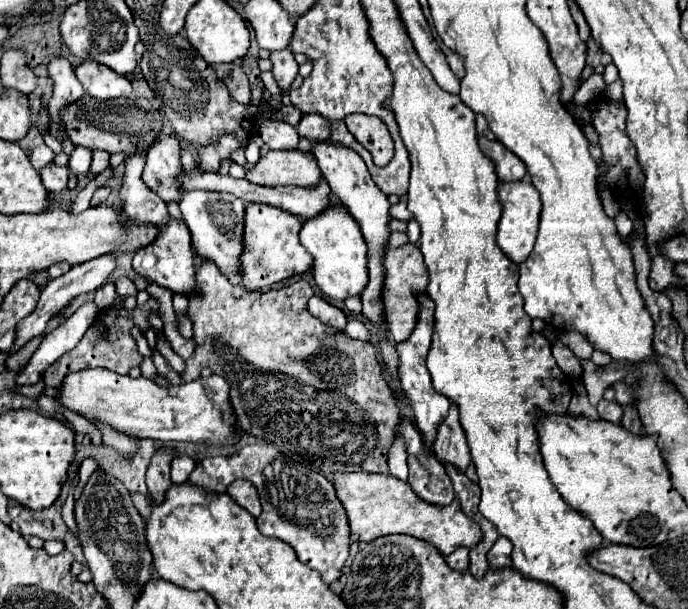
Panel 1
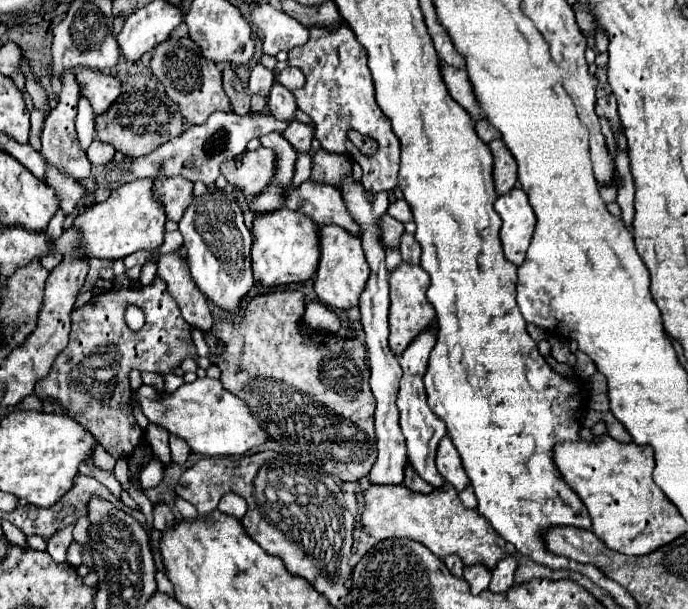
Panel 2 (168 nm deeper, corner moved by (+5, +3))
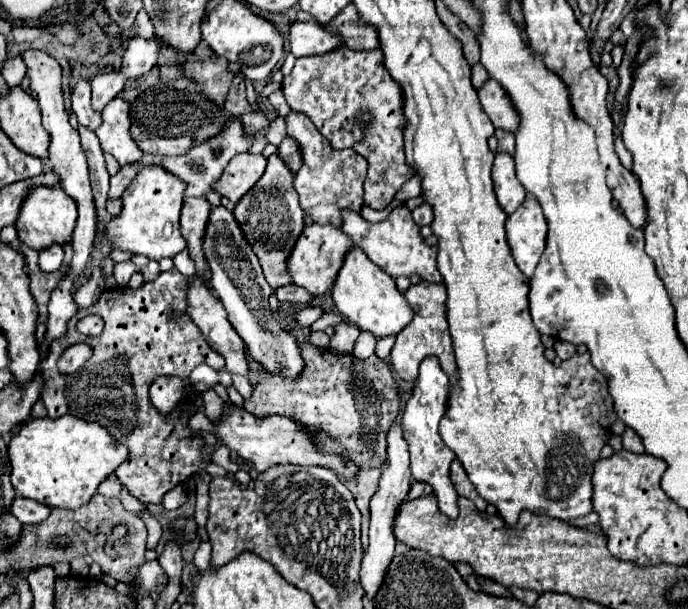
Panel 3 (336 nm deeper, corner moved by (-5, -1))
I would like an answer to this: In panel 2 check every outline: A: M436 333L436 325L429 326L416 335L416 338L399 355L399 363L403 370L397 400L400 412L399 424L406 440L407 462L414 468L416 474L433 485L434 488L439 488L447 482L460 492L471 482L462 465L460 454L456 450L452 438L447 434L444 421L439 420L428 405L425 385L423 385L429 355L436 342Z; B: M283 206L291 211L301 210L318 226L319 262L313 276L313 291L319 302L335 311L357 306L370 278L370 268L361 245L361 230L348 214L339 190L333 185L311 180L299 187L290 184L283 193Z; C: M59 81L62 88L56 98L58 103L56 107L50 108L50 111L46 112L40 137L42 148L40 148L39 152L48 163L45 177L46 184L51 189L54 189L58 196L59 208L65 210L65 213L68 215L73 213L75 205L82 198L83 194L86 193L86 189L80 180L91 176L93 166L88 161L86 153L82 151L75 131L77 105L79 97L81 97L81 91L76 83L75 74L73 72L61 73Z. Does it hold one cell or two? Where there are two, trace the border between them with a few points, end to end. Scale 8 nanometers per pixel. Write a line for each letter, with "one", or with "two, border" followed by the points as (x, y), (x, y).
A: two, border (447, 434), (438, 443), (434, 458), (435, 466), (445, 481)
B: two, border (318, 226), (333, 223), (359, 237)
C: two, border (48, 164), (53, 165), (60, 172), (74, 176), (79, 180)

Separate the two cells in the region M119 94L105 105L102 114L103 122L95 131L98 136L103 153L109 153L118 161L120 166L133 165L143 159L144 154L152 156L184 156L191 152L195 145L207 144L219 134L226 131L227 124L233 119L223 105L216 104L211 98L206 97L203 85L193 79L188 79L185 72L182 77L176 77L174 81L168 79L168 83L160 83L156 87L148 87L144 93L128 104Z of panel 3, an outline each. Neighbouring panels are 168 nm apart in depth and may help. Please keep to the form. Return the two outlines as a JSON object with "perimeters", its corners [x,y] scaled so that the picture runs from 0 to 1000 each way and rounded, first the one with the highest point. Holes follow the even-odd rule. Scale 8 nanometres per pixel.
{"perimeters":[[[[269,118],[253,133],[244,130],[244,136],[215,143],[188,176],[190,225],[205,250],[221,256],[267,256],[283,238],[301,236],[327,217],[330,204],[339,195],[324,172],[314,171],[297,156],[292,136],[273,130]]],[[[173,154],[153,172],[150,200],[138,215],[150,251],[158,251],[174,273],[193,271],[208,261],[202,238],[190,225],[189,176]]]]}

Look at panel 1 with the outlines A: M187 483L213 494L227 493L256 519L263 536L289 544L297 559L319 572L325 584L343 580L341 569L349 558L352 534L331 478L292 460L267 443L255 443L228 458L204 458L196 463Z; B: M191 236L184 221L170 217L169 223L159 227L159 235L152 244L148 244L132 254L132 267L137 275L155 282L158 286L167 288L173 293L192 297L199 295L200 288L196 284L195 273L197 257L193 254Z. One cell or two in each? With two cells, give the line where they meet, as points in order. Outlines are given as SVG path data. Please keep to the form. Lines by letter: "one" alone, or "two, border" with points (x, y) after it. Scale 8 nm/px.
A: two, border (226, 492), (235, 480), (246, 479), (254, 487), (259, 498), (261, 510), (257, 519)
B: one

